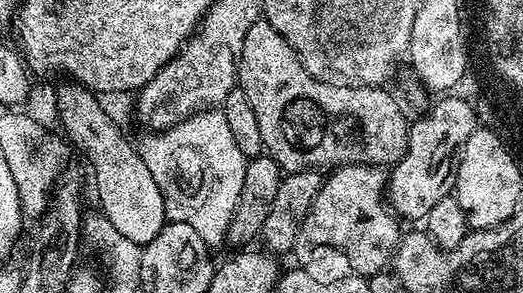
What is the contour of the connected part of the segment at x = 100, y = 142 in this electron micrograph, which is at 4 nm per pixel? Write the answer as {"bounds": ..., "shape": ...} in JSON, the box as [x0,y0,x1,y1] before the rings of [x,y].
{"bounds":[55,83,167,246],"shape":[[[67,83],[55,93],[55,109],[59,112],[59,121],[63,124],[63,129],[67,132],[66,140],[72,146],[83,149],[87,156],[87,161],[91,164],[91,173],[95,176],[95,189],[99,192],[99,205],[101,215],[125,235],[125,239],[133,239],[133,243],[145,246],[157,236],[167,221],[167,212],[163,206],[163,196],[157,187],[157,182],[153,180],[153,174],[149,172],[149,167],[145,167],[145,159],[141,159],[138,148],[130,141],[125,134],[119,130],[119,125],[103,110],[103,105],[98,96],[92,90],[78,83]]]}

